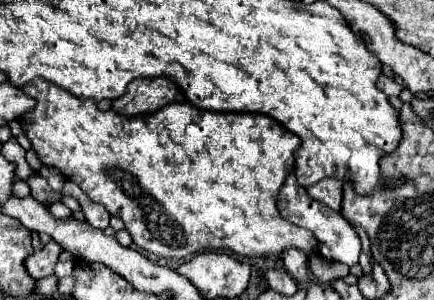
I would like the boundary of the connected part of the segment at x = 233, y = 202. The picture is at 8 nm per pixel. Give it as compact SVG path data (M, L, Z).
M35 78L23 90L25 90L25 94L29 94L31 98L37 100L37 106L31 112L21 116L21 126L27 134L27 138L31 140L33 150L39 154L41 162L57 168L67 180L75 182L93 202L103 204L111 216L121 218L125 224L125 230L131 234L135 246L147 250L147 252L153 252L155 256L161 256L161 258L187 258L199 250L223 250L223 248L229 248L241 256L251 256L251 258L281 256L289 248L297 248L297 250L305 252L307 256L319 254L317 240L313 240L313 234L305 228L299 228L299 226L283 220L283 216L277 212L277 196L279 196L287 176L293 172L295 152L297 152L297 148L301 148L301 140L295 134L291 134L287 128L283 128L279 122L271 120L269 116L241 114L241 112L209 112L209 110L195 108L189 102L175 102L175 104L167 104L165 108L161 108L153 114L127 118L127 116L119 116L113 110L101 112L101 110L97 110L93 100L81 100L81 98L73 96L71 92L67 92L67 90L47 82L43 78Z

